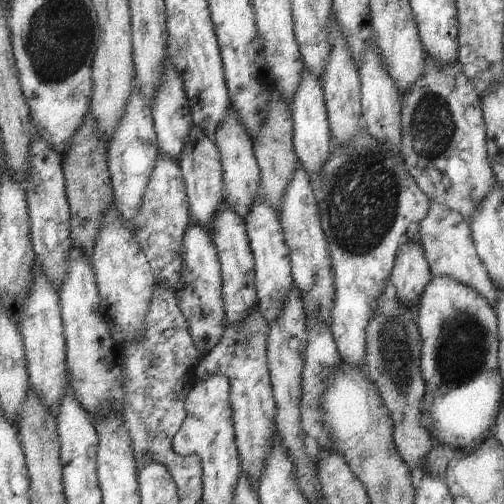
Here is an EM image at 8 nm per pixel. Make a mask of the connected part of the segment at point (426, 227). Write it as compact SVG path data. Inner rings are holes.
M429 201L428 213L418 222L418 244L424 251L433 277L452 277L476 292L492 309L496 305L496 288L477 256L468 222L460 214Z

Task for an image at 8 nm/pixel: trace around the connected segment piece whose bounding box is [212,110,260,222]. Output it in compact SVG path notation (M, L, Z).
M231 110L228 117L216 128L212 136L216 139L217 150L221 153L221 166L224 167L225 203L231 204L244 222L250 211L248 208L259 193L260 174L252 150L251 139L245 134L237 115Z

